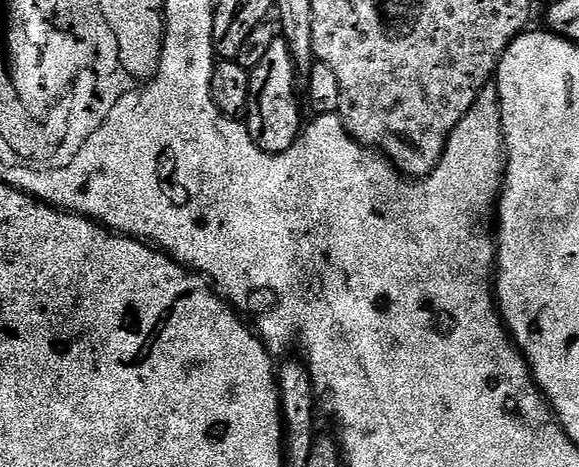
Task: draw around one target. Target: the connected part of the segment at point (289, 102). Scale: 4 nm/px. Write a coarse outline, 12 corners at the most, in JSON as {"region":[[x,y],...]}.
{"region":[[283,38],[251,69],[246,123],[266,154],[300,139],[298,73]]}

